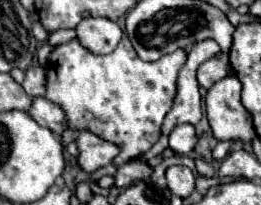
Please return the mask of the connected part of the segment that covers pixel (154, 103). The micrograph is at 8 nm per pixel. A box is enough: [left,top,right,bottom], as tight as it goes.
[45,37,187,167]

